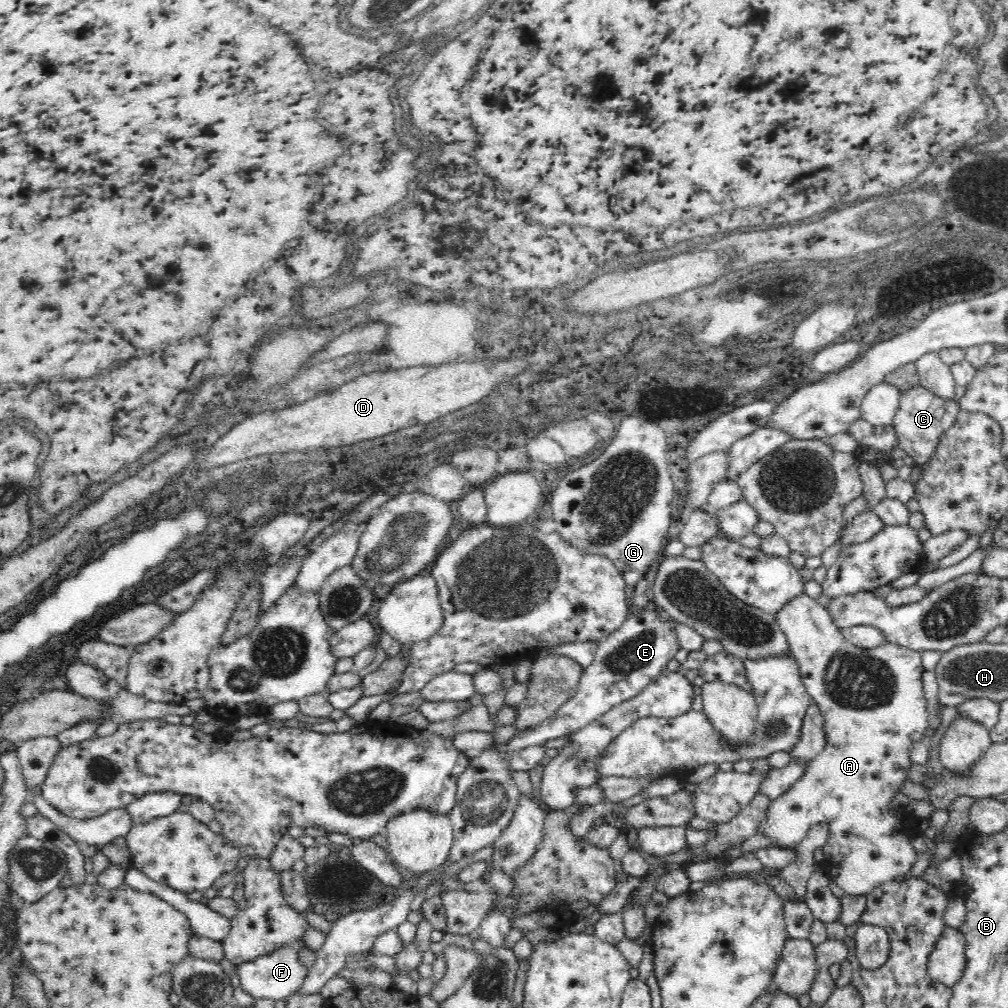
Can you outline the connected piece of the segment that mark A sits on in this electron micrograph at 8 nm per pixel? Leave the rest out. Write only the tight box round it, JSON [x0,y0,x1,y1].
[757,592,930,895]

